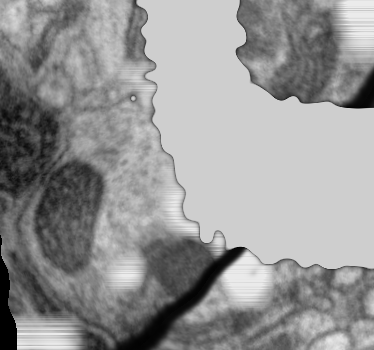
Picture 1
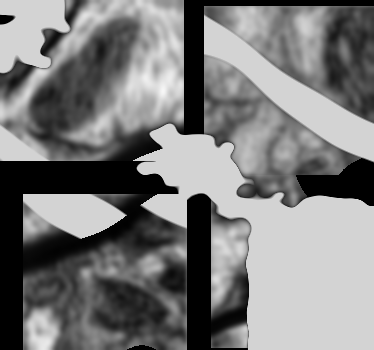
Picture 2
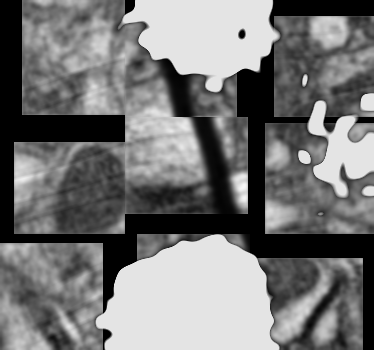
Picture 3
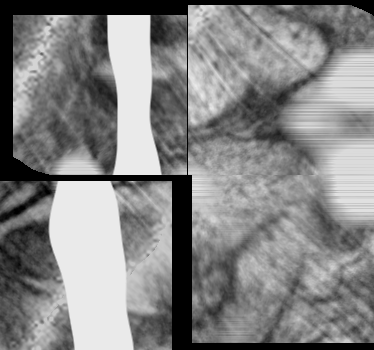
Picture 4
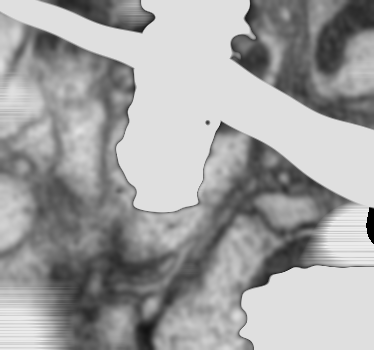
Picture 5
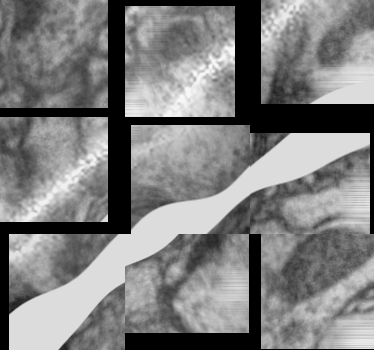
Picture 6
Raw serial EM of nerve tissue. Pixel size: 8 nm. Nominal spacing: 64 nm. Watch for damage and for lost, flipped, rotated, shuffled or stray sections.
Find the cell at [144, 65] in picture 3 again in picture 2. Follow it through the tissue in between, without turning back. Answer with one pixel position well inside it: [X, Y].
[237, 112]

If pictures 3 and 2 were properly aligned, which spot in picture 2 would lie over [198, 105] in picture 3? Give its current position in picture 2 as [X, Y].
[126, 257]

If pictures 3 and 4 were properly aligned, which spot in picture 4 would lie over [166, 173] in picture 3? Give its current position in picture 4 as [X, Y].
[267, 153]

